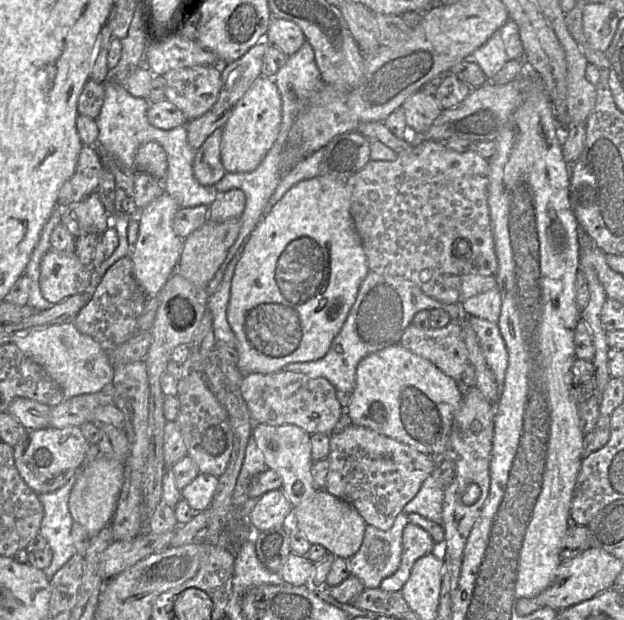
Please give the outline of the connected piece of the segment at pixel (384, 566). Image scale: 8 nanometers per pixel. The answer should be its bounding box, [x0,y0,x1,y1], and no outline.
[348,512,409,588]

